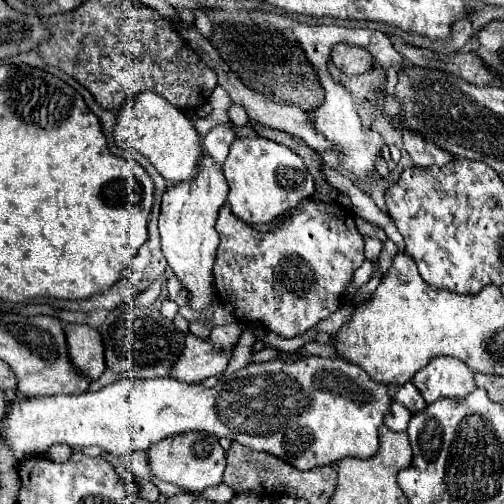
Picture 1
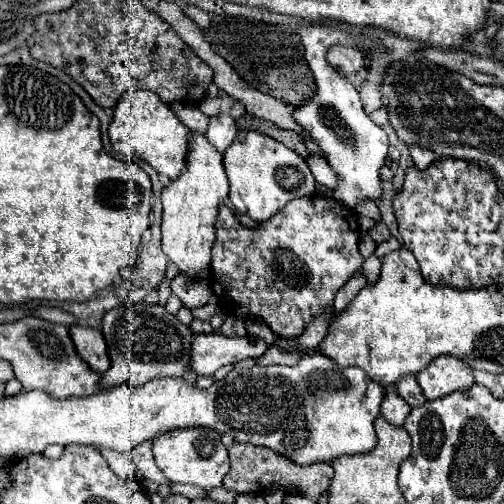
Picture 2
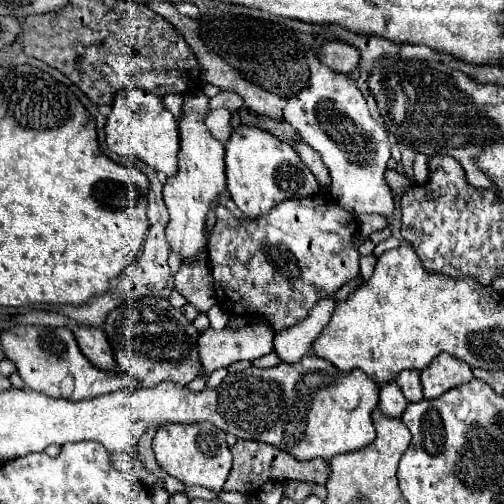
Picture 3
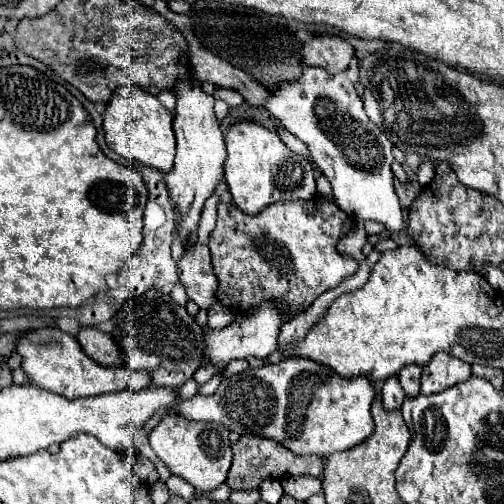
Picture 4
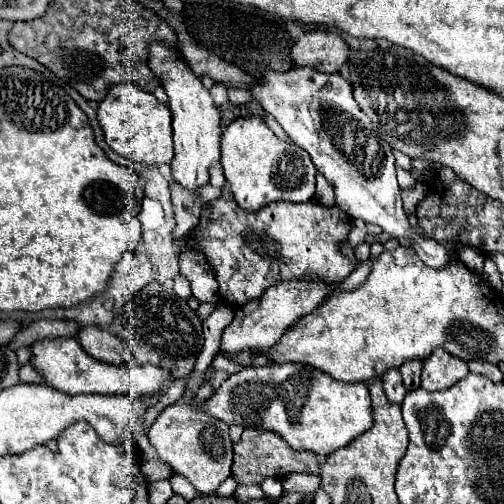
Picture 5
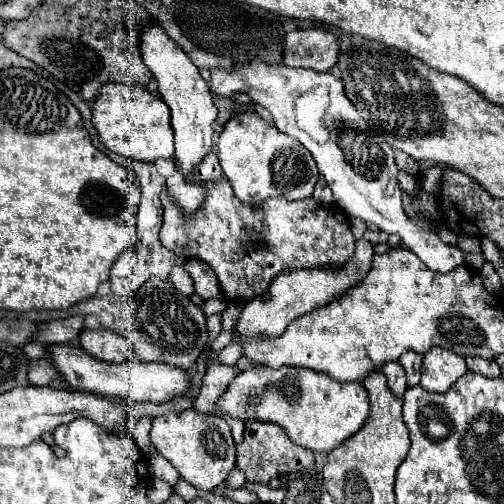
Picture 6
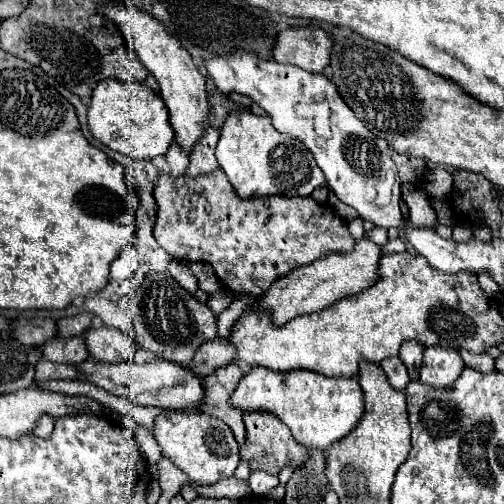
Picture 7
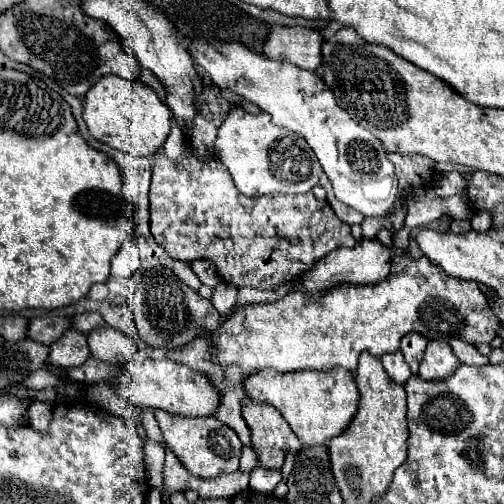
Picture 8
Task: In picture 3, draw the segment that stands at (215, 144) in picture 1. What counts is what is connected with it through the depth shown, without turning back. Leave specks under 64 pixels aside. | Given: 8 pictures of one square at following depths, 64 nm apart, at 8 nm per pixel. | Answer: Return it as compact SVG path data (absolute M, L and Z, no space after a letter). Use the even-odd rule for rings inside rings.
M224 108L216 109L206 116L206 126L208 126L208 130L210 130L212 136L214 136L218 142L222 142L222 144L226 144L228 138L230 138L230 134L232 134L230 120L231 113Z

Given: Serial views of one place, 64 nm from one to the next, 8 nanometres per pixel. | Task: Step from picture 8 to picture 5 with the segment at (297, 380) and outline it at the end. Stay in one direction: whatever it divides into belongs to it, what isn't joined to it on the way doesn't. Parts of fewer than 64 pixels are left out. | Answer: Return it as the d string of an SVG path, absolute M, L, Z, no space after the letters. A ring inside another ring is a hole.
M296 362L244 368L228 376L198 410L224 420L228 426L276 432L290 448L314 454L332 454L368 432L374 424L368 384L338 382L318 368Z

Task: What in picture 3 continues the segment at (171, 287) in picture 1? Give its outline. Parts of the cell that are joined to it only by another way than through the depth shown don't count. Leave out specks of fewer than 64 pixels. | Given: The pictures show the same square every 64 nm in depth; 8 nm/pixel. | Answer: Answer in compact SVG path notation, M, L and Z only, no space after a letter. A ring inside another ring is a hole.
M200 260L200 264L182 264L174 276L174 290L200 312L208 312L216 304L208 260Z

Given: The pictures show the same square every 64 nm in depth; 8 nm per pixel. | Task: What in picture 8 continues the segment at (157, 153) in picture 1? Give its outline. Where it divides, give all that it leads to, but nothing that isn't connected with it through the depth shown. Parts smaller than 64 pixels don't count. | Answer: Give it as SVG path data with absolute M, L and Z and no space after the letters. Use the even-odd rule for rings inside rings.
M104 76L88 90L84 120L96 140L132 156L156 154L170 134L170 108L160 96L138 80L124 80L118 76Z

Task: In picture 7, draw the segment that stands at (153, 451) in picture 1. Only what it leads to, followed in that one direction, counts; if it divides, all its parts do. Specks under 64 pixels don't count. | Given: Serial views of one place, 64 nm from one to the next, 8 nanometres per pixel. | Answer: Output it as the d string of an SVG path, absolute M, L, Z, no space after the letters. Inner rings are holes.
M196 410L162 412L160 416L156 416L154 422L154 438L162 448L162 454L170 458L172 464L178 466L194 484L200 486L216 484L218 480L230 478L240 462L238 444L228 424L222 422L220 418L214 418L210 414L200 414Z

